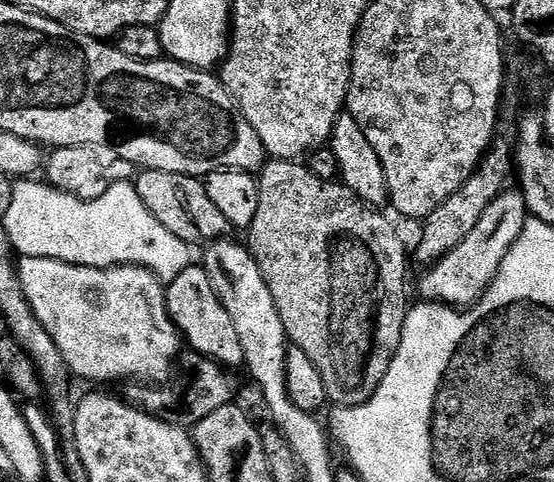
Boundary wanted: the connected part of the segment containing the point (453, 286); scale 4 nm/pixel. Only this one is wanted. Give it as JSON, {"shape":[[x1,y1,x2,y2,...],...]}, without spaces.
{"shape":[[506,190,491,201,487,210,483,210,483,218,475,222,471,234,455,246,442,260,426,267,421,276,421,296,425,302,445,304,448,306,472,306,480,300,493,278,503,258,511,250,511,246,525,229,527,209,520,191]]}

